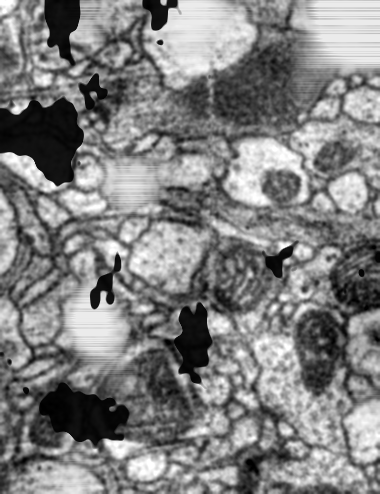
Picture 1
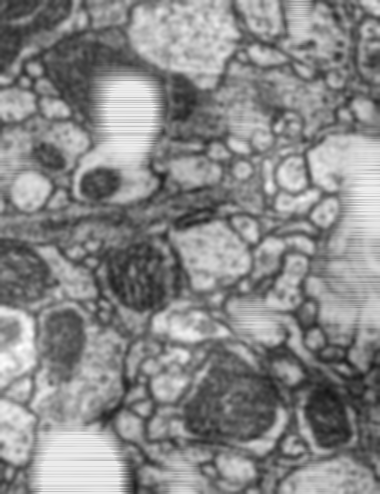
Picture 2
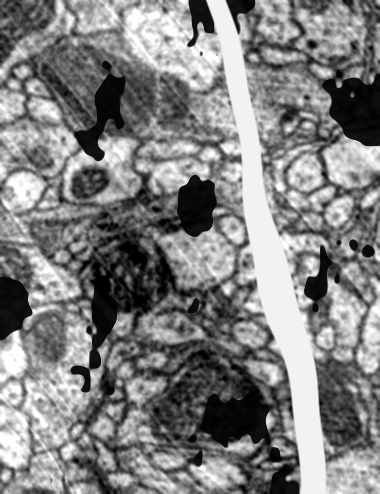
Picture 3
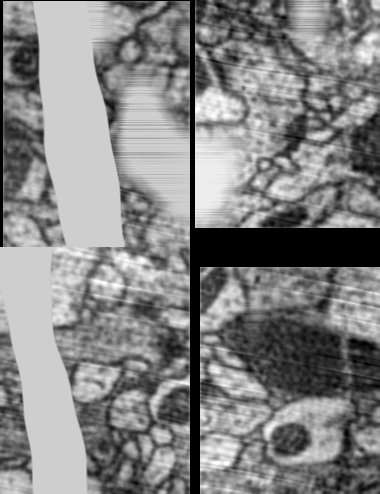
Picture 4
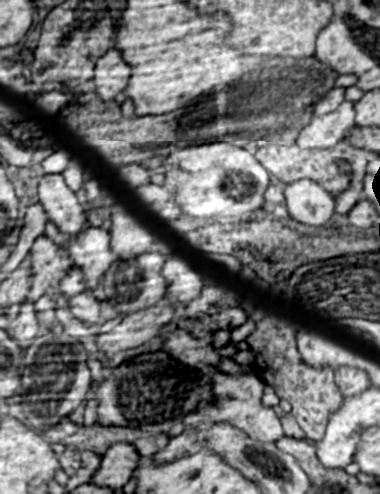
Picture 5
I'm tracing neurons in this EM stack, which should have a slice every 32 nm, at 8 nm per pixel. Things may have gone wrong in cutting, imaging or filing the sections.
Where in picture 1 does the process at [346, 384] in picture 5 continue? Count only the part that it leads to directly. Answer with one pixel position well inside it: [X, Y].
[358, 387]

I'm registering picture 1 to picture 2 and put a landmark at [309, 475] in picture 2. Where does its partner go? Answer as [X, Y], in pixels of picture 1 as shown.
[70, 475]

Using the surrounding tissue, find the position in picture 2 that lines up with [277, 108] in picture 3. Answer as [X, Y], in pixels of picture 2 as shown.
[266, 110]

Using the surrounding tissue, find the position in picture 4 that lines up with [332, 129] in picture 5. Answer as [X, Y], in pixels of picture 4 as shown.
[232, 382]

